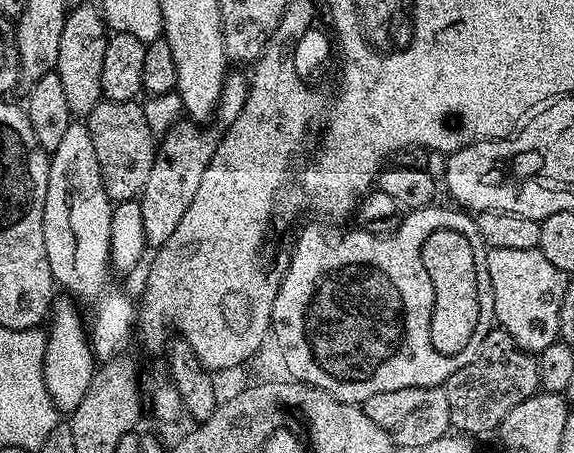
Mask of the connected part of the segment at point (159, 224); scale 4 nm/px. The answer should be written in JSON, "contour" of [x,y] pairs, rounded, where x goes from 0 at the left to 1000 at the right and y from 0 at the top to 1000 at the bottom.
{"contour":[[[312,263],[275,313],[267,377],[260,377],[260,395],[253,395],[253,413],[240,437],[258,543],[280,543],[294,519],[301,519],[329,448],[336,448],[343,413],[350,413],[350,386],[357,386],[357,369],[364,369],[364,351],[375,340],[375,311],[347,285],[352,283],[341,269]]]}

